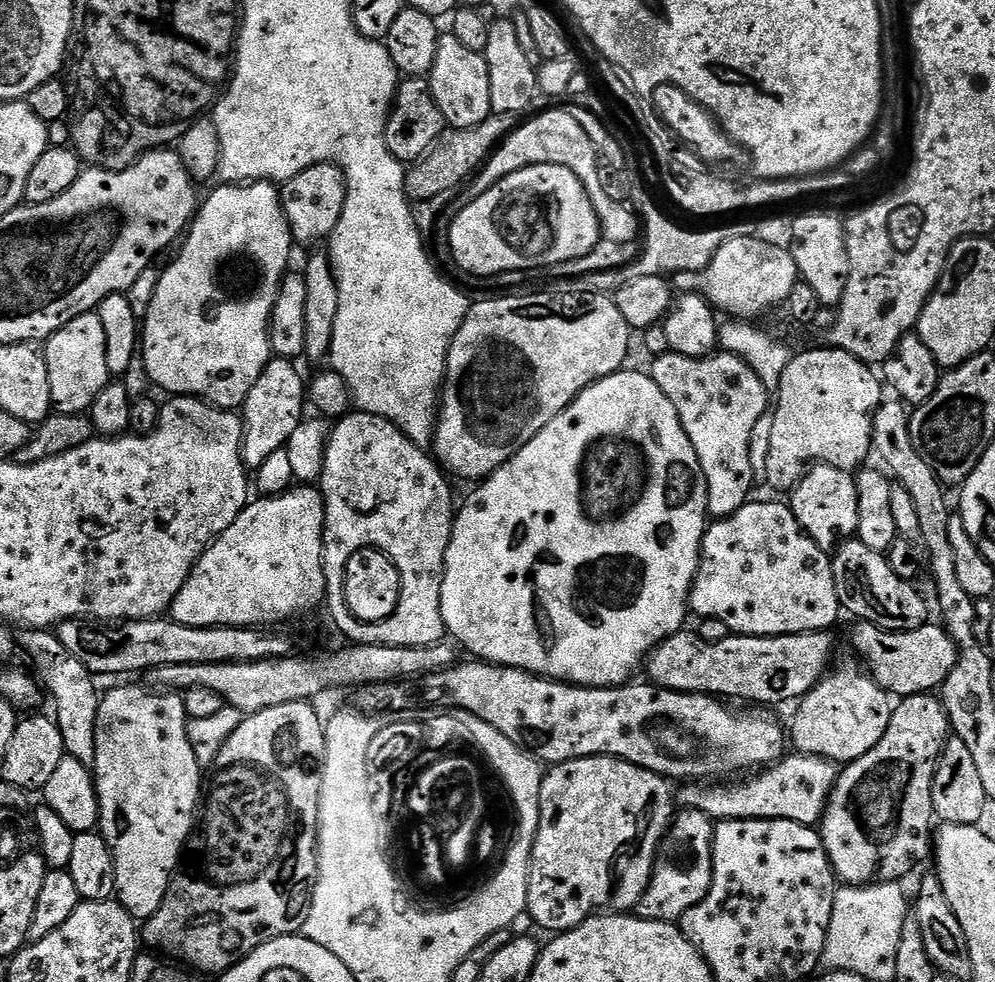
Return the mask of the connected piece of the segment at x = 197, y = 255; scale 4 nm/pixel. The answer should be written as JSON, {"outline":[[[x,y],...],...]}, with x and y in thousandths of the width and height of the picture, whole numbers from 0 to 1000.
{"outline":[[[242,185],[239,187],[225,187],[220,189],[209,201],[204,201],[199,215],[180,249],[181,258],[177,261],[177,266],[166,275],[161,281],[161,286],[157,289],[157,298],[153,301],[153,307],[149,310],[149,323],[143,326],[143,362],[147,377],[149,378],[152,390],[158,395],[166,395],[173,399],[174,404],[196,403],[218,415],[226,418],[237,418],[245,410],[245,406],[251,401],[255,389],[263,381],[263,377],[274,366],[273,356],[273,317],[277,311],[278,303],[281,302],[281,291],[285,287],[285,282],[290,276],[289,264],[293,261],[295,245],[293,235],[289,229],[289,223],[285,217],[285,211],[281,205],[281,191],[273,185]]]}

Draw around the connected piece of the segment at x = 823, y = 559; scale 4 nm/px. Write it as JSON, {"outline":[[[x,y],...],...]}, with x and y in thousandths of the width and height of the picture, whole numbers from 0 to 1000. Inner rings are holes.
{"outline":[[[753,511],[747,513],[738,524],[721,529],[711,535],[708,552],[704,556],[704,575],[699,581],[699,589],[695,593],[693,619],[698,626],[701,623],[701,628],[730,633],[733,645],[741,648],[797,648],[807,644],[831,644],[837,638],[835,635],[843,627],[846,627],[842,601],[838,601],[838,585],[836,584],[836,571],[833,563],[829,559],[823,558],[814,549],[811,542],[800,531],[800,524],[797,523],[791,512],[759,513],[759,511]]]}

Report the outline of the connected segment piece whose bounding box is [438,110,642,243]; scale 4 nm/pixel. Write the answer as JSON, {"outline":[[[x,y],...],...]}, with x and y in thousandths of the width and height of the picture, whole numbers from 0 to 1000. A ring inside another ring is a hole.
{"outline":[[[569,112],[547,114],[536,122],[528,121],[523,129],[499,147],[497,155],[470,180],[465,190],[449,205],[451,208],[446,208],[441,213],[440,220],[450,220],[450,226],[454,228],[456,222],[464,218],[464,214],[468,214],[472,206],[476,206],[476,202],[484,202],[484,198],[488,198],[488,193],[496,190],[502,183],[521,173],[532,171],[535,167],[560,167],[569,169],[569,173],[577,173],[577,177],[581,177],[601,218],[603,239],[606,243],[619,247],[633,247],[644,239],[645,228],[640,217],[632,209],[631,213],[629,209],[623,208],[627,206],[616,200],[611,189],[605,187],[603,176],[605,163],[599,149],[593,143],[592,136],[589,136],[589,132],[581,126],[580,121]]]}

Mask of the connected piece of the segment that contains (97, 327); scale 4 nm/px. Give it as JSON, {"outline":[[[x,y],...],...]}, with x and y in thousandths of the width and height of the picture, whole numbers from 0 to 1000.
{"outline":[[[95,318],[74,324],[62,336],[49,342],[42,354],[46,377],[50,381],[52,414],[62,422],[84,422],[98,401],[111,390],[107,373],[107,336]]]}

